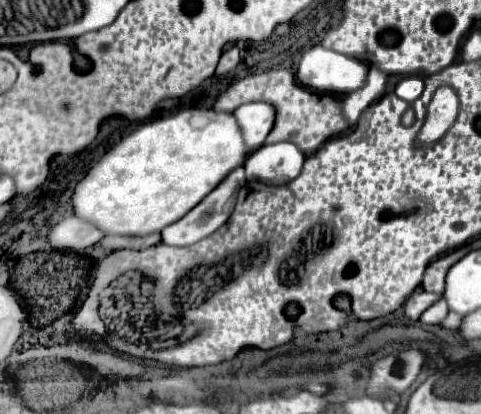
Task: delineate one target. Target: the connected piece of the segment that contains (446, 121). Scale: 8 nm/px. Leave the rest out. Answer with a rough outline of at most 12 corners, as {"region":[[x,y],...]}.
{"region":[[440,87],[415,144],[439,142],[457,120],[459,98]]}

